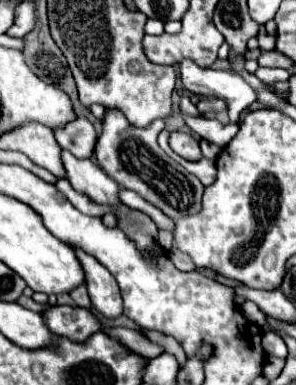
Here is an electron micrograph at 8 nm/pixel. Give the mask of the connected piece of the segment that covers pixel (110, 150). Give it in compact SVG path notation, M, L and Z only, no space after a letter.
M107 108L103 116L103 130L97 140L97 164L119 186L135 190L147 202L157 206L165 216L177 220L185 214L197 214L201 210L203 184L197 176L189 174L181 164L171 160L157 144L157 134L165 128L163 120L151 122L147 128L137 128L127 122L121 110Z

